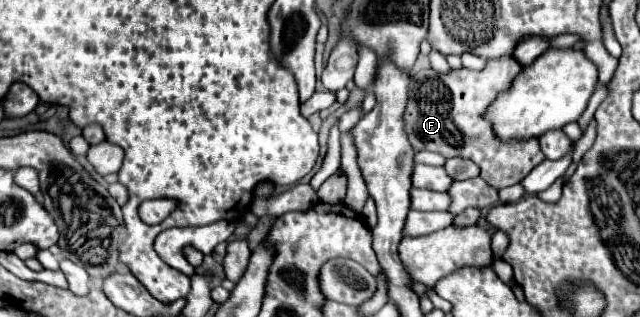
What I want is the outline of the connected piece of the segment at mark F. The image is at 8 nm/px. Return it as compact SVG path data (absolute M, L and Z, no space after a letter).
M513 57L487 61L483 71L457 69L441 75L433 69L419 71L409 83L409 103L405 109L405 131L415 151L435 151L443 157L465 157L481 167L481 177L495 189L523 181L539 163L545 161L539 139L503 141L495 135L489 121L483 121L487 107L511 87L521 65Z

